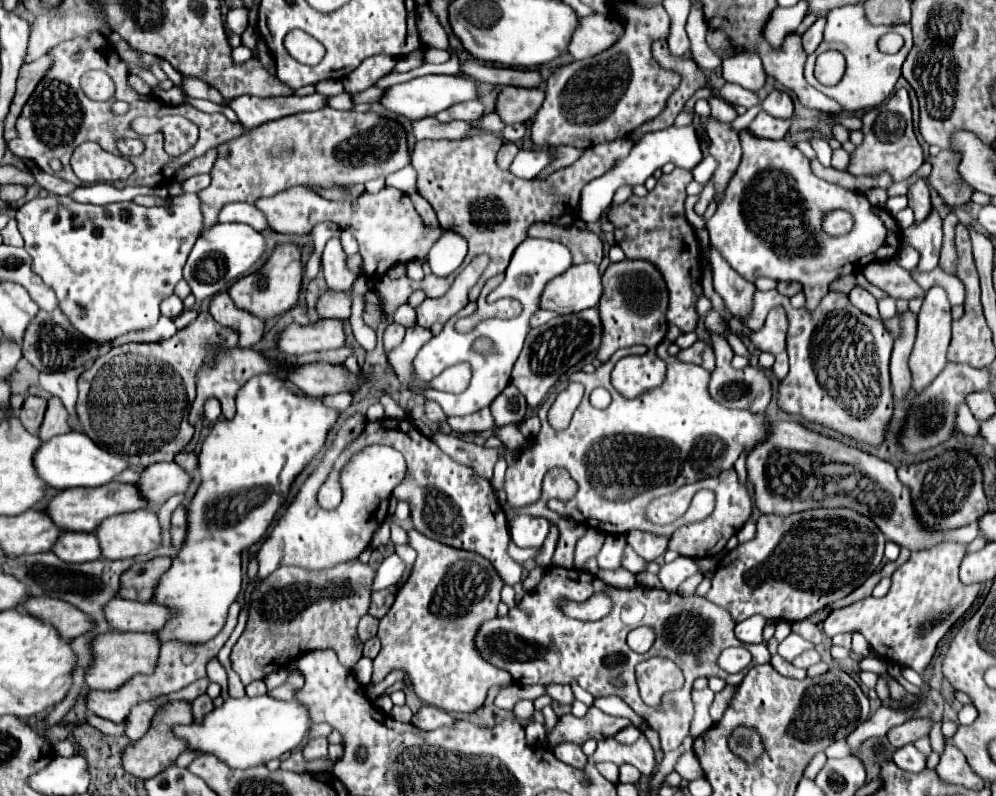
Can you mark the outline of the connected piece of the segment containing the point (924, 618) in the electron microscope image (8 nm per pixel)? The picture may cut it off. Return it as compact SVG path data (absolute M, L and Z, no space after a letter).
M944 541L942 545L938 543L930 549L914 551L910 559L894 571L892 587L882 599L866 597L850 607L834 609L822 621L824 633L834 637L844 631L860 631L880 659L924 675L940 639L972 607L980 593L980 585L964 585L958 579L958 567L966 549L968 545L964 543Z

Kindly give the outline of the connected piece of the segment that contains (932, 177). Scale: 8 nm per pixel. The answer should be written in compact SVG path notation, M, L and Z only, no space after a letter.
M940 151L936 157L928 155L926 163L932 165L932 173L928 175L926 183L938 191L938 195L944 199L946 205L964 205L970 201L972 189L954 177L954 157L950 153Z

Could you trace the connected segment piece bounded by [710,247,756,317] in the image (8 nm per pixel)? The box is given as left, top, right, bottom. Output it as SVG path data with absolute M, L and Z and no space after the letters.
M716 247L710 251L710 265L712 265L712 283L714 291L722 297L726 307L736 317L738 313L750 313L750 297L754 295L754 283L740 277L720 255Z

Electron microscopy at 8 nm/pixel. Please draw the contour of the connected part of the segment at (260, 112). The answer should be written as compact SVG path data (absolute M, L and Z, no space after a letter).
M314 93L314 95L306 95L306 97L298 97L298 95L290 95L290 97L242 95L230 103L234 113L242 121L242 125L246 125L250 129L254 129L262 123L274 121L274 119L280 119L280 117L294 115L294 113L318 111L326 105L328 105L328 97L322 93Z

